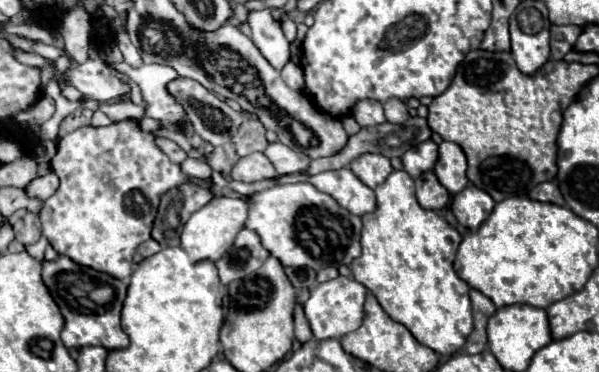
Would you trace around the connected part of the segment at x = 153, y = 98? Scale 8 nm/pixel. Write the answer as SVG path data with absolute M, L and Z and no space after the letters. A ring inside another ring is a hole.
M112 64L126 76L130 76L144 94L144 100L148 102L146 116L156 118L162 122L164 128L178 130L178 122L186 120L186 112L182 106L166 92L166 84L174 80L178 74L172 68L160 66L160 64L144 64L140 68L132 68L128 64Z

